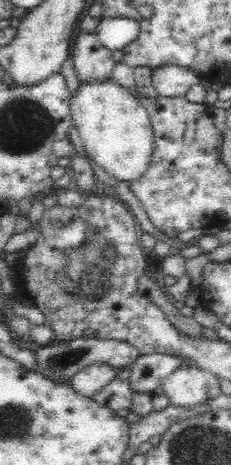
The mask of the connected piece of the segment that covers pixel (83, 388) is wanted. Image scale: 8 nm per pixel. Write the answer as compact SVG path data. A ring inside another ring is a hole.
M92 364L79 370L68 384L74 392L83 398L93 398L99 393L118 373L118 369L107 364Z

